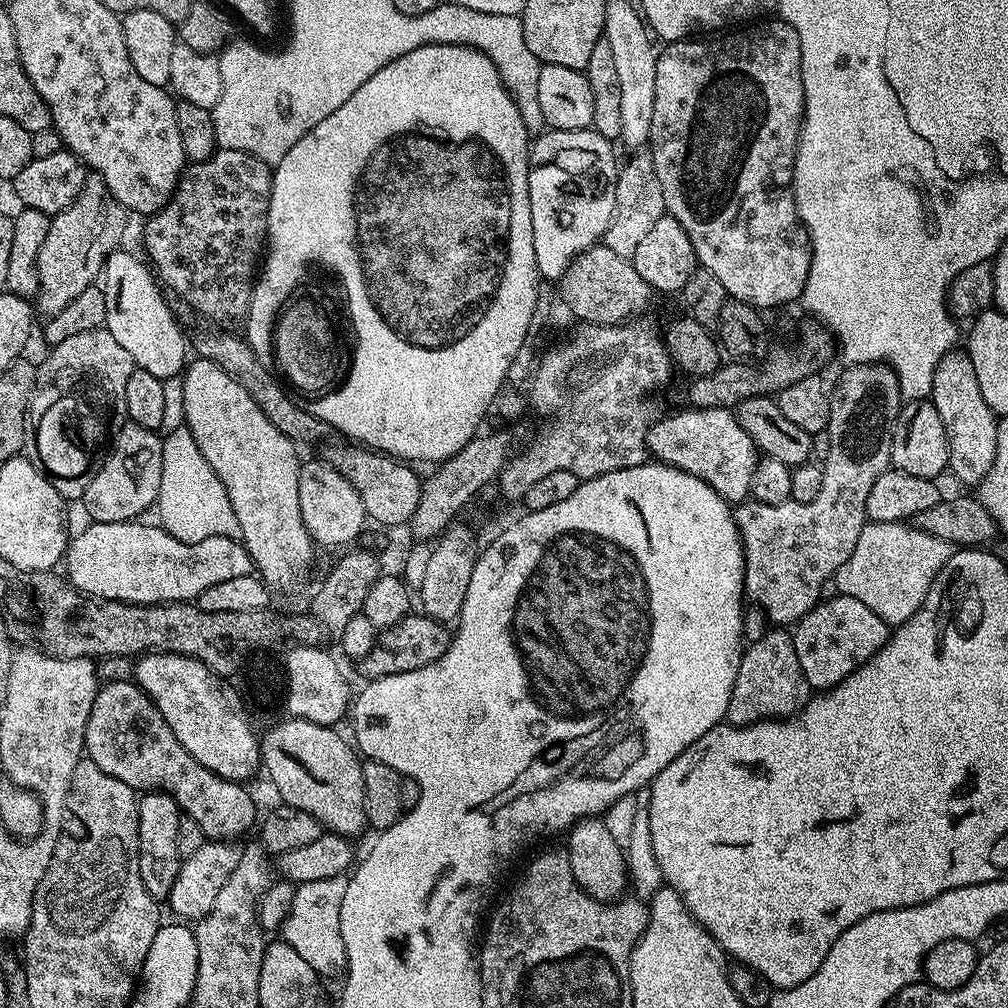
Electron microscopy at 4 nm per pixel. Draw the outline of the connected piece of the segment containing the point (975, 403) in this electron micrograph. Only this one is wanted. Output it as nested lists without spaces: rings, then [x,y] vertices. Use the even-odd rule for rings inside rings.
[[[950,351],[942,358],[942,362],[938,362],[930,399],[938,410],[938,418],[942,418],[942,426],[946,426],[950,472],[964,484],[979,485],[994,462],[998,446],[998,417],[982,399],[982,390],[978,390],[978,377],[974,374],[974,362],[970,362],[967,351]]]

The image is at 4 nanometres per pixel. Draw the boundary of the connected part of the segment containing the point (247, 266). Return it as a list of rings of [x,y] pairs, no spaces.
[[[217,147],[210,158],[185,167],[166,206],[147,217],[145,223],[144,248],[155,275],[161,281],[192,280],[192,296],[201,314],[225,332],[239,333],[248,319],[254,269],[266,248],[272,173],[270,165],[254,158],[254,154]]]

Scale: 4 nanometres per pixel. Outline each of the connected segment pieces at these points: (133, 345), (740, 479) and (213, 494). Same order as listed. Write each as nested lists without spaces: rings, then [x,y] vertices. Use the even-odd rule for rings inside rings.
[[[124,251],[111,252],[102,273],[108,311],[104,319],[107,330],[126,349],[126,354],[130,354],[133,365],[139,371],[154,374],[154,378],[162,381],[172,376],[179,377],[190,356],[189,341],[188,344],[184,341],[184,332],[180,329],[179,322],[172,317],[172,312],[160,293],[161,285],[153,269],[143,259],[140,261],[134,253]]]
[[[692,408],[688,412],[676,412],[673,416],[668,416],[665,420],[657,419],[652,427],[648,429],[648,450],[649,453],[659,463],[669,464],[678,470],[682,470],[686,474],[694,474],[694,478],[702,478],[702,482],[706,482],[710,487],[718,493],[718,495],[729,502],[744,502],[749,499],[752,491],[752,479],[756,473],[756,465],[758,463],[758,449],[756,443],[750,438],[750,434],[746,434],[746,430],[742,430],[742,426],[736,420],[735,411],[731,408]]]
[[[186,426],[165,435],[162,440],[159,508],[159,523],[174,538],[187,544],[215,536],[239,537],[238,518],[234,518],[234,506],[230,506],[226,486],[222,486],[218,474],[210,470],[210,462],[202,458],[202,450],[198,450],[198,442],[194,442],[194,434],[190,434]]]

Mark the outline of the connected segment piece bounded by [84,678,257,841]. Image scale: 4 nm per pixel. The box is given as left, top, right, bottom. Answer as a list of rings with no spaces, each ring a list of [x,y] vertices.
[[[112,678],[109,684],[101,683],[96,689],[96,697],[92,703],[90,710],[90,718],[86,722],[86,734],[84,735],[84,750],[87,759],[94,762],[94,766],[98,766],[98,770],[106,770],[106,774],[110,774],[110,778],[118,778],[118,782],[126,782],[126,786],[135,788],[137,793],[143,794],[153,790],[159,790],[168,793],[174,798],[174,802],[179,806],[181,813],[190,818],[194,818],[194,822],[198,822],[198,826],[202,826],[205,837],[208,840],[231,840],[235,841],[236,836],[240,836],[252,823],[255,825],[256,820],[256,800],[247,792],[243,783],[227,780],[218,774],[214,774],[210,770],[206,770],[206,766],[202,766],[197,762],[191,754],[189,754],[182,746],[182,742],[178,742],[178,738],[174,738],[174,730],[170,730],[170,726],[166,726],[166,718],[162,718],[160,711],[156,709],[156,703],[140,688],[139,684],[128,678]]]

